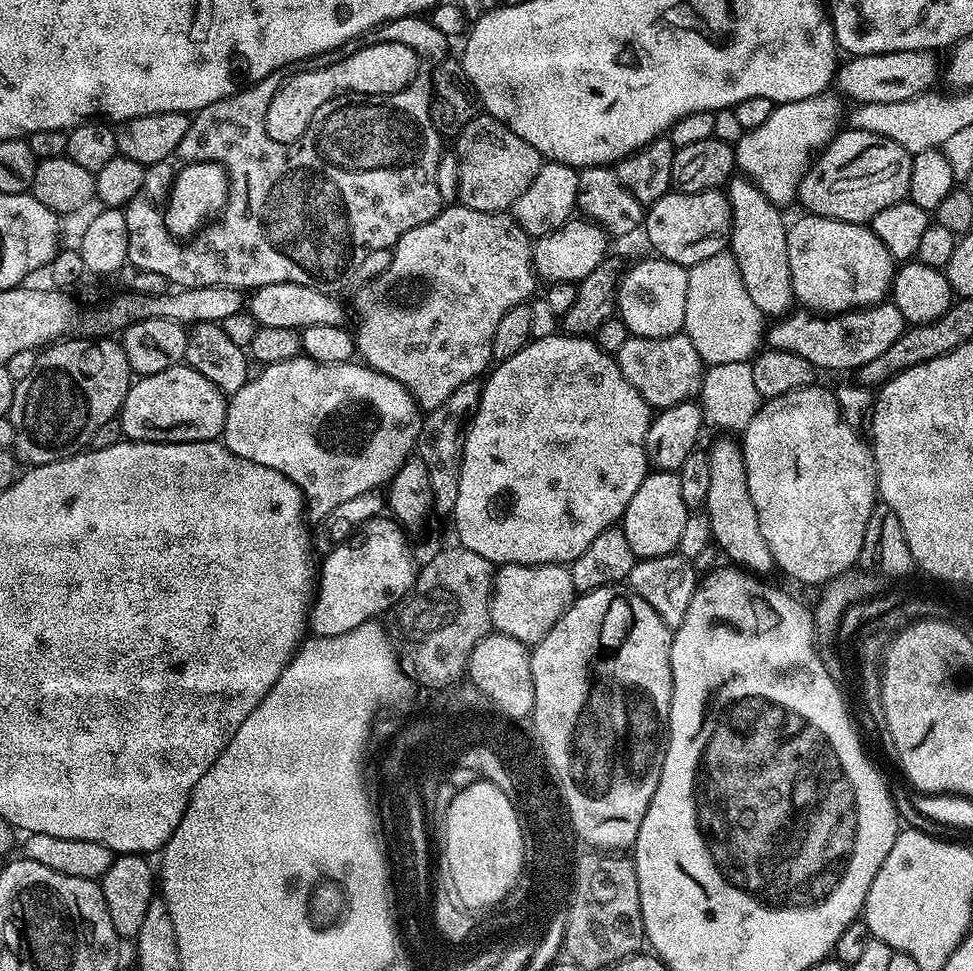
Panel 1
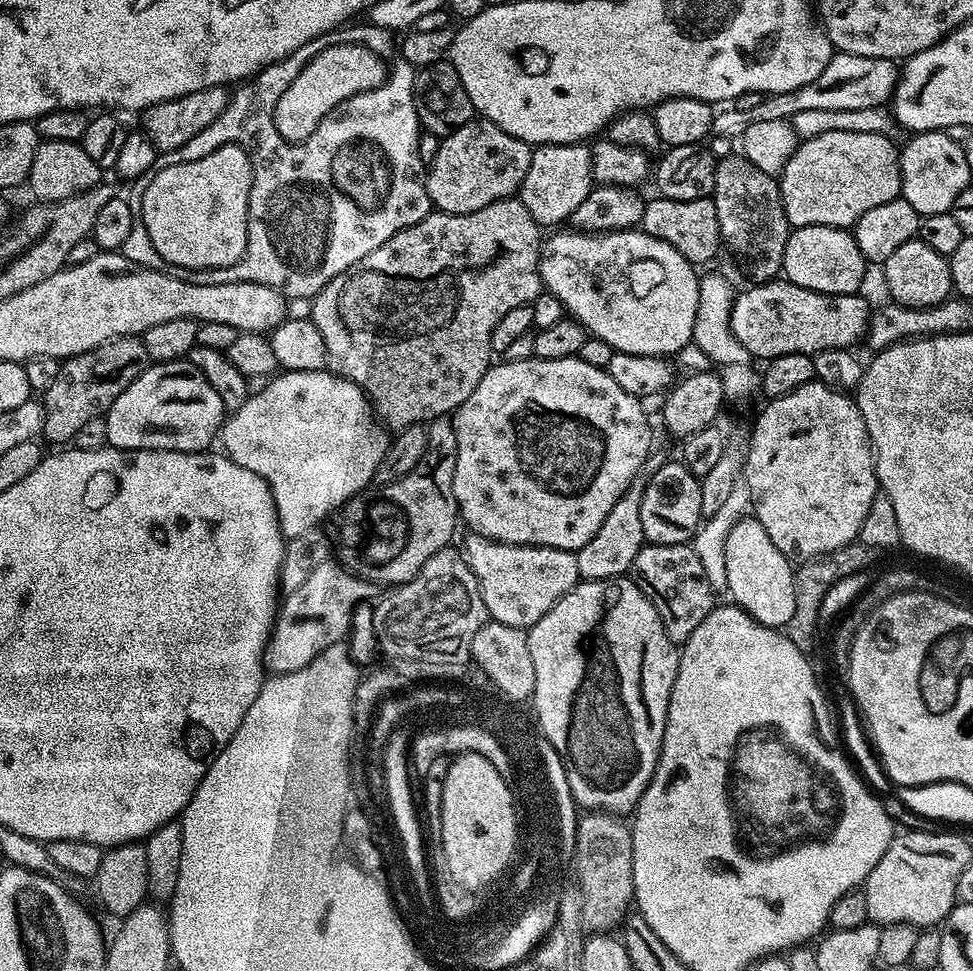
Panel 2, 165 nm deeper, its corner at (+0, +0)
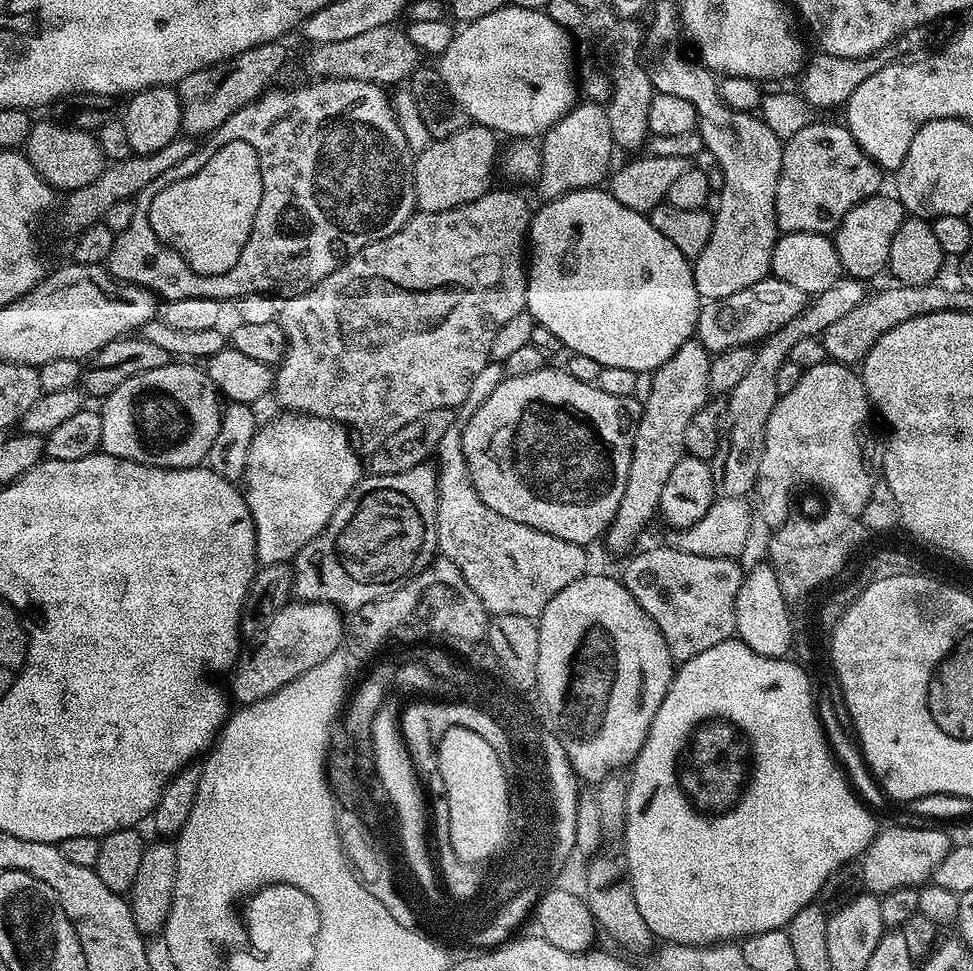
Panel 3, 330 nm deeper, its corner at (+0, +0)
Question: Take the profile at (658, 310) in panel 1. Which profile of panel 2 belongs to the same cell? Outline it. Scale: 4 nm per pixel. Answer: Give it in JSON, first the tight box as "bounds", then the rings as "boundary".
{"bounds":[540,230,700,357],"boundary":[[[576,230],[560,232],[557,236],[552,236],[543,241],[542,255],[540,257],[540,279],[543,287],[561,301],[564,311],[571,319],[579,322],[584,331],[602,338],[617,352],[629,352],[630,354],[650,354],[651,356],[671,357],[672,352],[680,352],[684,347],[692,344],[692,331],[694,330],[694,320],[698,314],[698,290],[700,289],[700,276],[697,269],[674,246],[662,242],[653,236],[647,236],[642,230],[625,230],[623,232],[598,232],[595,234],[581,234]]]}

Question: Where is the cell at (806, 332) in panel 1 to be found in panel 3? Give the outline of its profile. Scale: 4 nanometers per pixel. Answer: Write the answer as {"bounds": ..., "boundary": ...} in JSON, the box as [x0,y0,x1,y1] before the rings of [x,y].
{"bounds":[695,275,806,354],"boundary":[[[769,275],[729,297],[707,301],[701,307],[695,335],[710,354],[725,352],[737,346],[756,346],[770,334],[782,330],[786,322],[798,318],[805,305],[806,293],[798,290],[798,286],[790,286],[790,282],[782,282],[777,276]]]}

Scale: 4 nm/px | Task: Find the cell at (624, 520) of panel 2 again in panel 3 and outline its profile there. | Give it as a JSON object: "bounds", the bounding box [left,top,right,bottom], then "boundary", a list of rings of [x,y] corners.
{"bounds":[602,338,712,553],"boundary":[[[693,338],[678,346],[672,357],[651,373],[652,385],[648,388],[648,397],[643,397],[636,420],[636,437],[626,490],[622,493],[622,502],[618,502],[618,514],[614,514],[608,531],[602,537],[610,551],[631,553],[637,547],[636,539],[643,534],[644,527],[652,519],[657,519],[662,490],[674,466],[678,466],[680,459],[686,455],[686,426],[710,399],[711,365],[712,356],[701,346],[699,339]]]}

